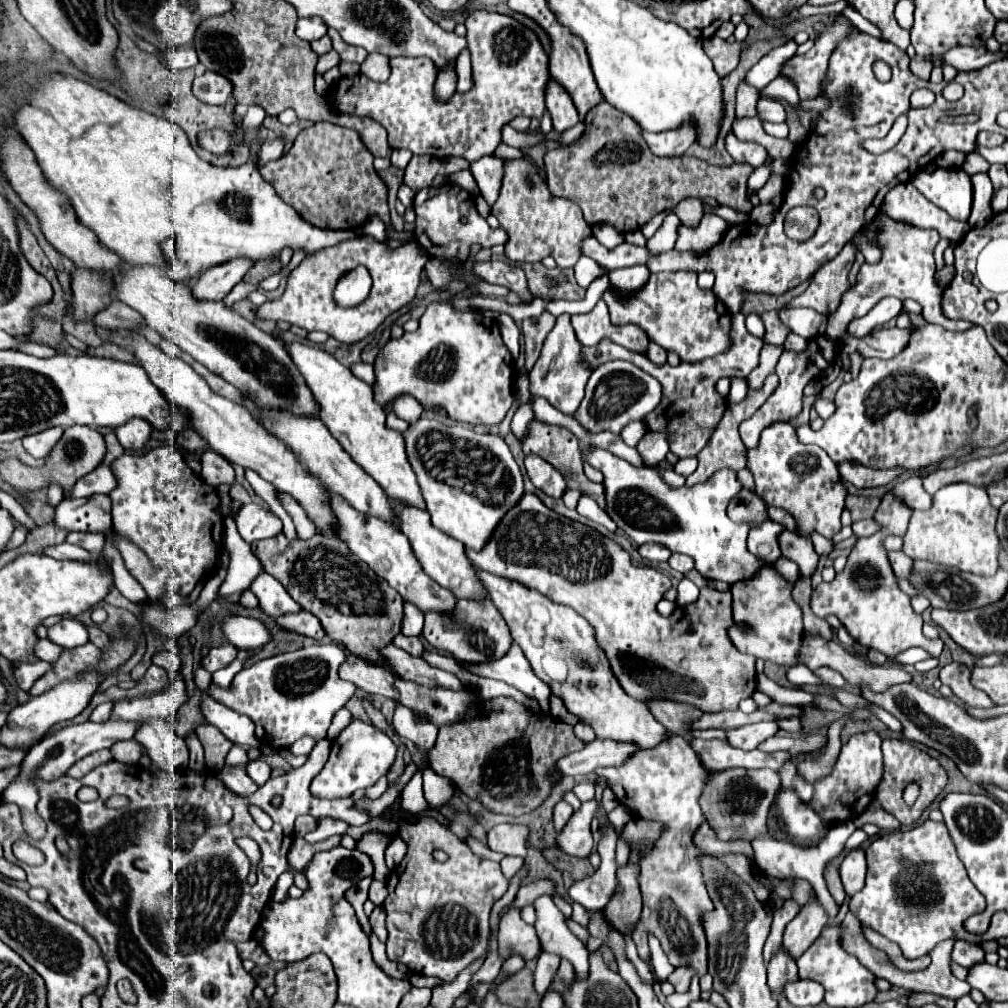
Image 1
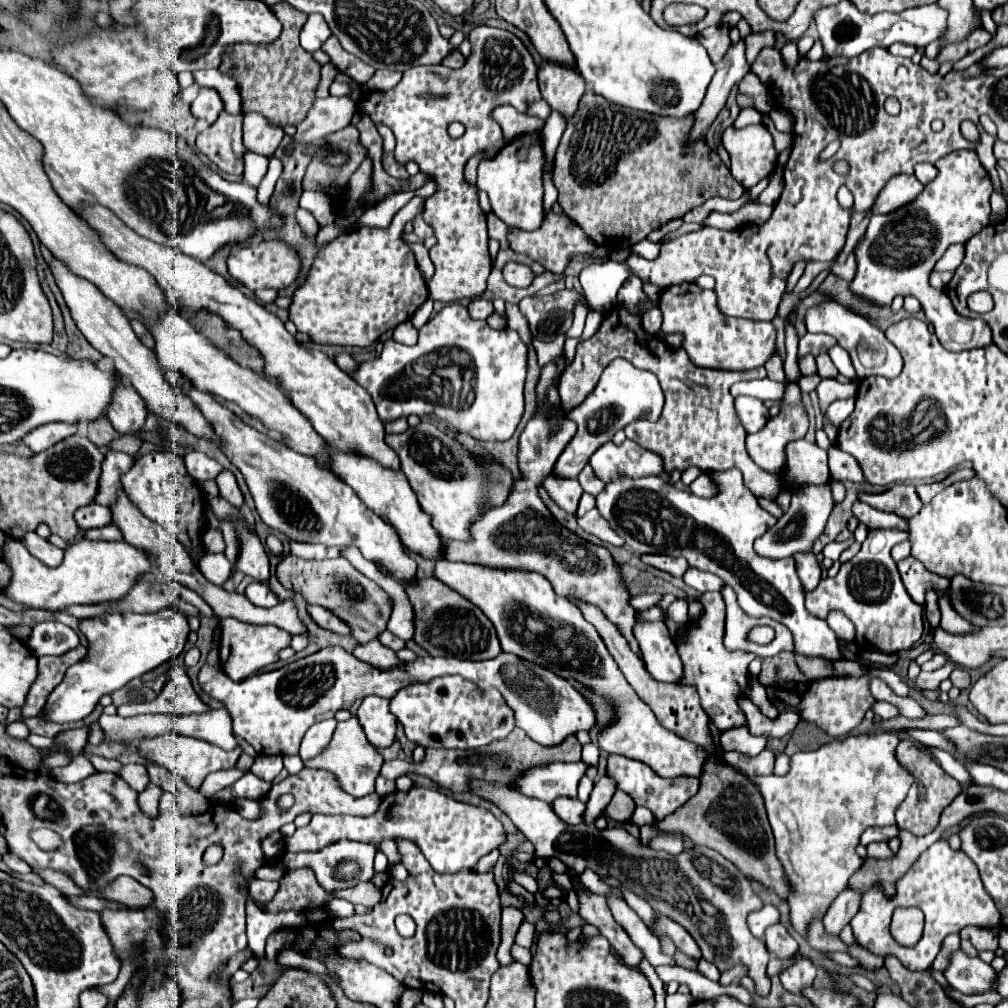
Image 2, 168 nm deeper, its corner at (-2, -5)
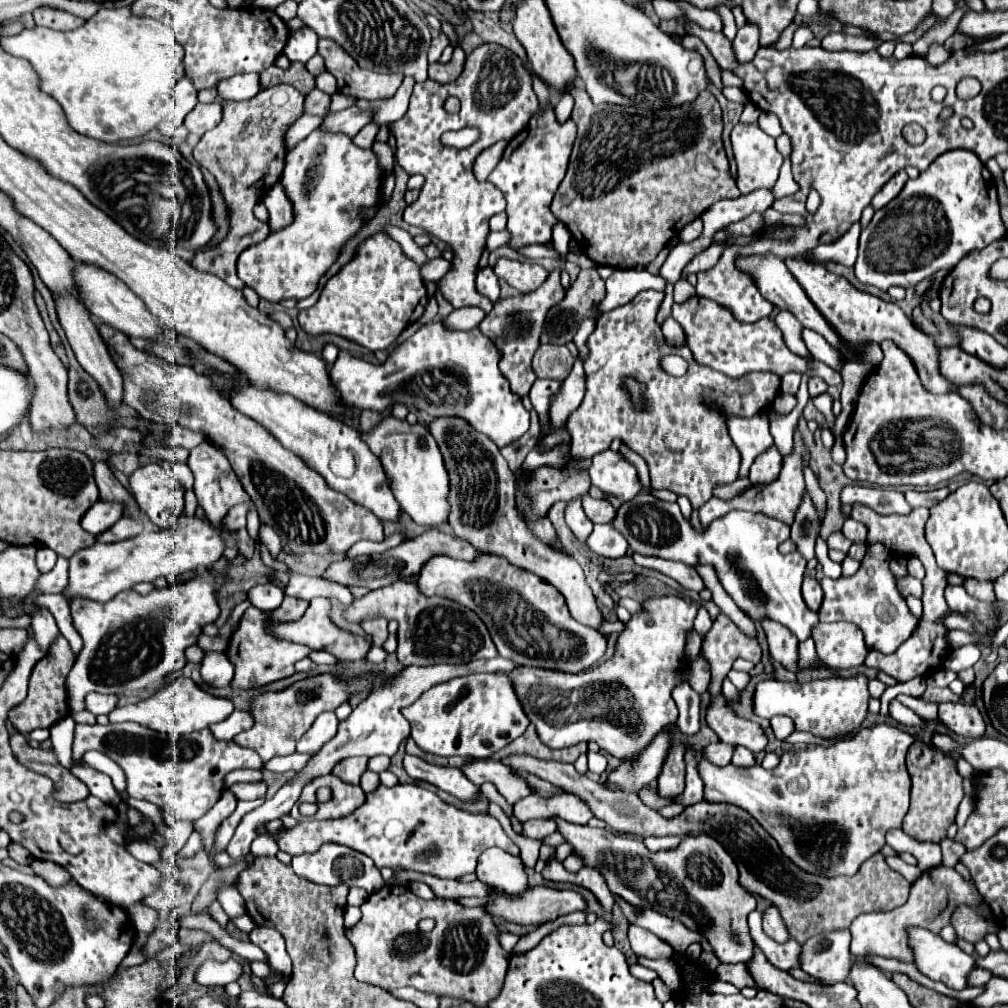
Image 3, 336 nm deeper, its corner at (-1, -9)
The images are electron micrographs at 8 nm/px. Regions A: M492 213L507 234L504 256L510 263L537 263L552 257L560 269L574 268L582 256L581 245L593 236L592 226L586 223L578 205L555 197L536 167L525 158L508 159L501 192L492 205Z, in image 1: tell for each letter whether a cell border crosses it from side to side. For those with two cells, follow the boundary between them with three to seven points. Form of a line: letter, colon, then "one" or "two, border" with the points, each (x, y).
A: one

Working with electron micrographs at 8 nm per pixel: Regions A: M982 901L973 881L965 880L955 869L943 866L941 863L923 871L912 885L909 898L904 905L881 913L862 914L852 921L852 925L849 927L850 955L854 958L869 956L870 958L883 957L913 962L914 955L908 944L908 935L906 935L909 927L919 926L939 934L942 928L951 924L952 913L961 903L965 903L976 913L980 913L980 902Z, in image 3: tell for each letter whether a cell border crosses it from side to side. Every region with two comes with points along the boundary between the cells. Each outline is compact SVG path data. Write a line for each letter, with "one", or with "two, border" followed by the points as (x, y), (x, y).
A: one

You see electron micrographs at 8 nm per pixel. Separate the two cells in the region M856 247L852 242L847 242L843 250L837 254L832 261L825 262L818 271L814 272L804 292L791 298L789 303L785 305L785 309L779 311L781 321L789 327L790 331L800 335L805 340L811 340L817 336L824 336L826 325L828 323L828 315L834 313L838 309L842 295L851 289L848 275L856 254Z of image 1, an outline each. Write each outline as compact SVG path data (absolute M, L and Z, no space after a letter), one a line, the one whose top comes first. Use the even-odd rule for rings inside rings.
M847 242L832 261L818 267L814 277L807 282L805 291L791 298L785 309L810 309L826 316L833 314L838 309L842 295L851 289L848 275L856 252L854 244Z
M794 309L779 311L781 321L789 327L790 331L800 335L805 340L811 340L817 336L824 336L828 316L810 309Z

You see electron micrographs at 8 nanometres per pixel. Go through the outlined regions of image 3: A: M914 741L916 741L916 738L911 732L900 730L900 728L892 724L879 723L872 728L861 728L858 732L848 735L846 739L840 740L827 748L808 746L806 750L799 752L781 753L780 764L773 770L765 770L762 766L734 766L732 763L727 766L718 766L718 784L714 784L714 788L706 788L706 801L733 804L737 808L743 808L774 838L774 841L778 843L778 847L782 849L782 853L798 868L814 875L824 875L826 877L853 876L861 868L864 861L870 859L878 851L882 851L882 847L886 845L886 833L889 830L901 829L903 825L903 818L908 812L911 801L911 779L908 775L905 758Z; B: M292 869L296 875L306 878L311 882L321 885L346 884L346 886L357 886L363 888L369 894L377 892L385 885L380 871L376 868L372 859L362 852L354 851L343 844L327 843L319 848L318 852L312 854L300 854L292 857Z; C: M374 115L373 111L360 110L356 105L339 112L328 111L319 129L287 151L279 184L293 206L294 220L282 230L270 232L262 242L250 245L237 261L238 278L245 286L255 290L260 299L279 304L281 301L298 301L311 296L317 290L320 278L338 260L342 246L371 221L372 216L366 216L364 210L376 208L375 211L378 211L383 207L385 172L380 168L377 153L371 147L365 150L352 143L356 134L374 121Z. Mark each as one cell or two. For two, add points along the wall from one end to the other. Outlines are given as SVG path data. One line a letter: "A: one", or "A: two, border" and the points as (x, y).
A: one
B: one
C: two, border (320, 128), (342, 131), (352, 138)

